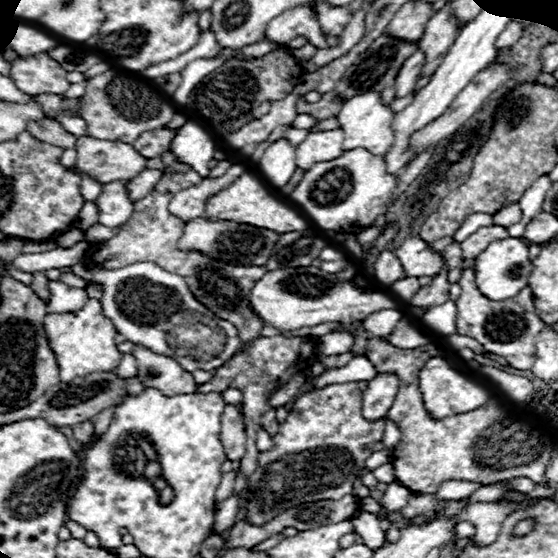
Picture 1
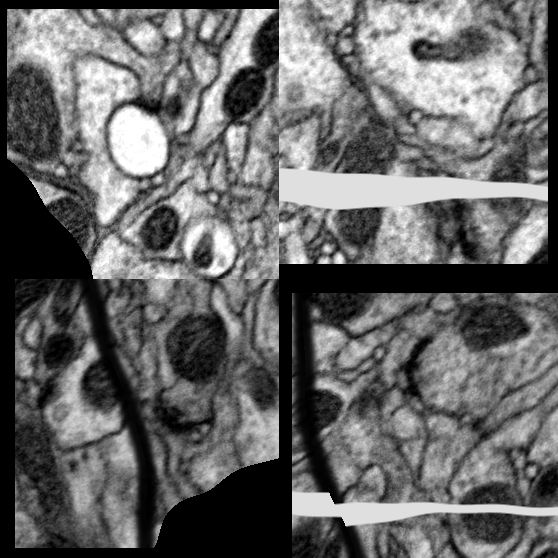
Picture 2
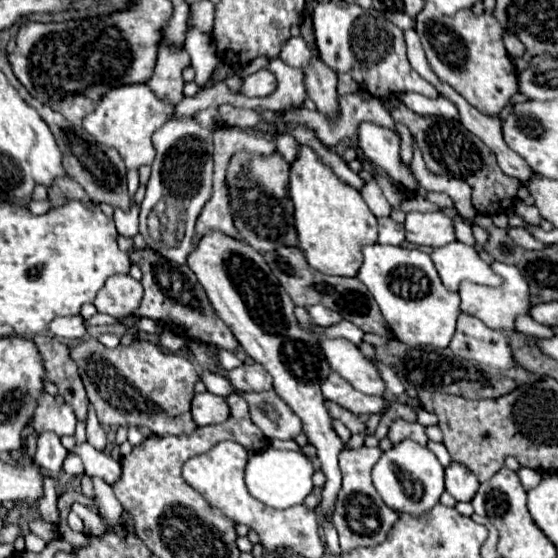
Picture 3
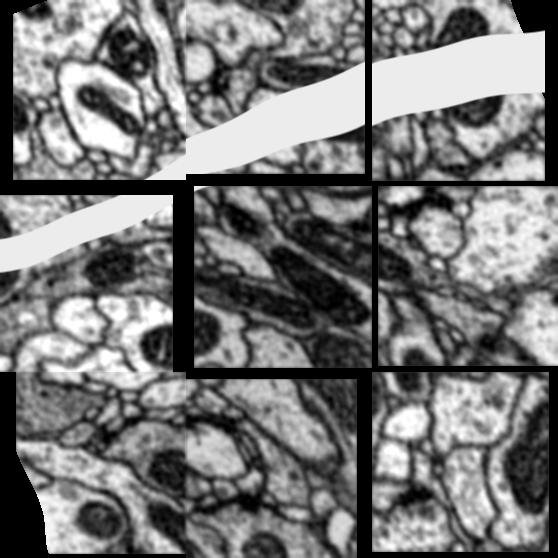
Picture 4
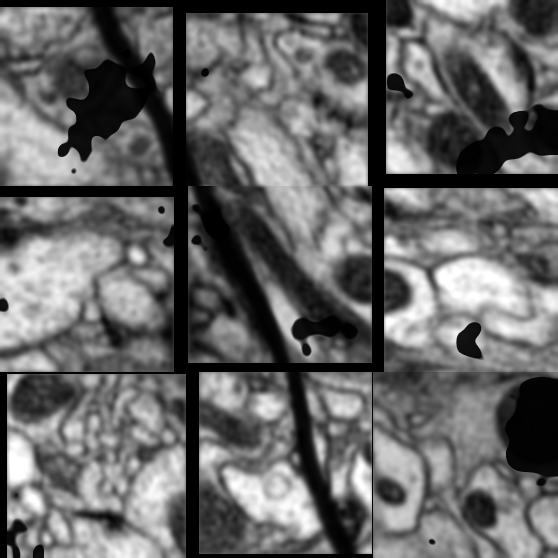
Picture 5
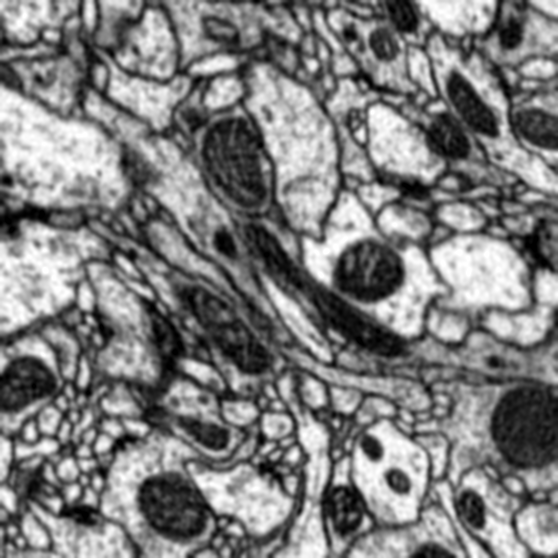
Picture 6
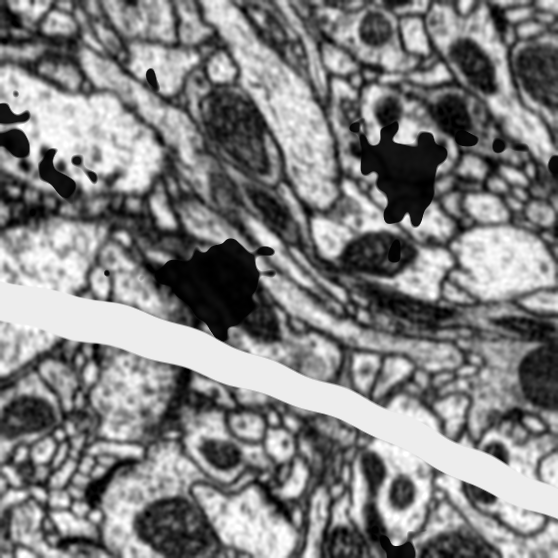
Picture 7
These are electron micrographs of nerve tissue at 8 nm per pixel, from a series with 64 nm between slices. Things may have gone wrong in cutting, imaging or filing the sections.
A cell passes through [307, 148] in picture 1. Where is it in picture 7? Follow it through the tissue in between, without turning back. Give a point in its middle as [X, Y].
[501, 263]

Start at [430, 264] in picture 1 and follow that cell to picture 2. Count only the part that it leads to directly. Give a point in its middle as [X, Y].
[258, 165]

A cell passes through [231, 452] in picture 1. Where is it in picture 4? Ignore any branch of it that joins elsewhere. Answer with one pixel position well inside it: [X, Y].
[434, 225]

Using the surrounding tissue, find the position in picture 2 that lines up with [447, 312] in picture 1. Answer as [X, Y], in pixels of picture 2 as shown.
[198, 183]

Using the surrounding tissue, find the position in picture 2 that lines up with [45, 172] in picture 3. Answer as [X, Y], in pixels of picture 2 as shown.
[523, 0]

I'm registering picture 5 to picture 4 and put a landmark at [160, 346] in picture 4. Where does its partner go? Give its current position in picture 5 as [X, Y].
[393, 296]

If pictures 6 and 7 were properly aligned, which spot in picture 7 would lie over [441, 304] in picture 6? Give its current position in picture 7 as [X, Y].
[459, 280]

